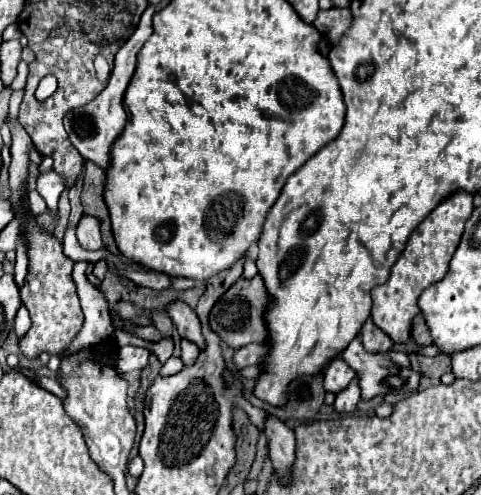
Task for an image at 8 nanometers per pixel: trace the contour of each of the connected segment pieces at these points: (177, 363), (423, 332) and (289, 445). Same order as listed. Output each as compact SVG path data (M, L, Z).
M170 357L170 359L162 365L160 375L174 375L174 373L178 373L182 367L184 367L184 363L182 363L180 357Z
M416 315L416 317L412 319L412 331L410 331L412 341L418 343L418 345L430 345L430 337L428 337L428 335L430 335L430 331L428 331L422 315Z
M266 415L264 421L264 433L268 437L270 447L270 459L274 465L274 471L282 477L288 477L290 465L294 461L294 431L288 429L278 417Z

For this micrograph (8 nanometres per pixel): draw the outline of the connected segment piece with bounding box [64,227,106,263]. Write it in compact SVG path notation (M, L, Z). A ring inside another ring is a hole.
M66 229L64 233L64 253L72 259L72 261L98 261L98 259L104 259L106 257L106 249L100 249L100 251L86 251L80 247L76 235L74 235L74 229Z

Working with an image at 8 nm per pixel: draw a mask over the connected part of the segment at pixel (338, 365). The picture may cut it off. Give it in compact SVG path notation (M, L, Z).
M334 357L326 367L324 367L324 387L326 391L338 393L344 387L348 387L348 383L354 377L354 369L348 367L348 363L342 357Z

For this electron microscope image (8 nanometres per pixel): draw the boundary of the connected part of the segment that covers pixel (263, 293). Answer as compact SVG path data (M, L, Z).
M260 275L252 277L252 279L244 279L240 277L224 295L222 299L218 299L218 303L214 305L212 313L210 313L210 323L214 327L214 331L220 335L220 339L232 347L232 349L240 349L248 343L266 343L268 341L268 325L266 325L266 309L268 309L268 301L270 301L270 293L264 285L264 279Z

